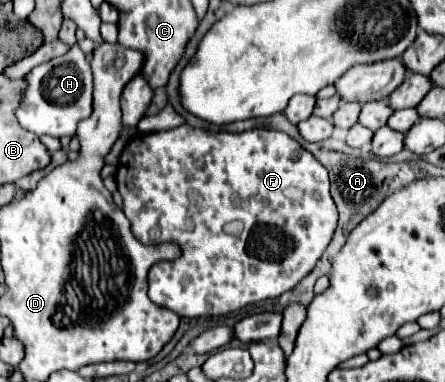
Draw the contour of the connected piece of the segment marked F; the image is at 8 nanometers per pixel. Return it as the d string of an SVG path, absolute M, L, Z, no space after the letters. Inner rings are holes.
M179 125L169 131L139 135L147 137L127 141L115 181L123 197L123 213L131 221L137 241L145 245L175 241L181 247L181 257L175 263L163 261L149 269L149 299L159 307L179 317L225 315L245 305L279 297L315 267L331 243L337 209L329 195L327 169L287 133L275 129L209 133L199 127ZM235 219L245 223L243 231L239 235L225 233L225 225Z

